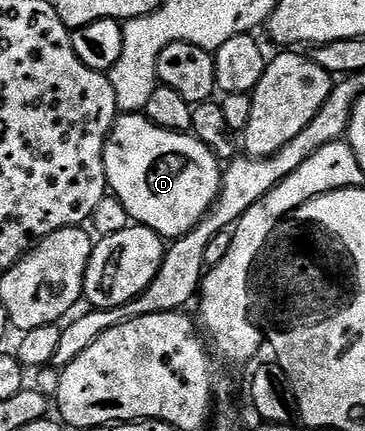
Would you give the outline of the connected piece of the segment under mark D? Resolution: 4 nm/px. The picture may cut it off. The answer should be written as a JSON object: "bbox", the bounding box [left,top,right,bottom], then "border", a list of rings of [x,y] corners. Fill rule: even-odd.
{"bbox":[104,113,222,241],"border":[[[124,113],[117,118],[104,146],[108,190],[126,209],[129,220],[149,227],[165,241],[180,239],[204,220],[220,197],[222,163],[200,139],[183,131],[167,131],[148,120],[143,113]]]}

